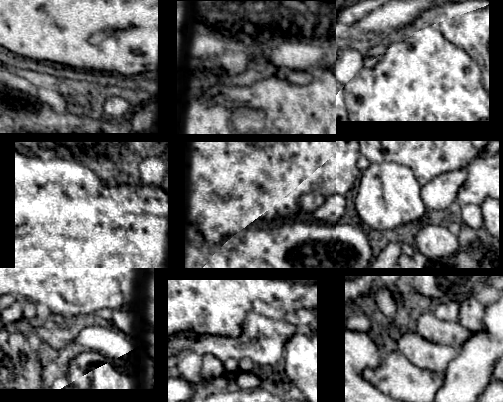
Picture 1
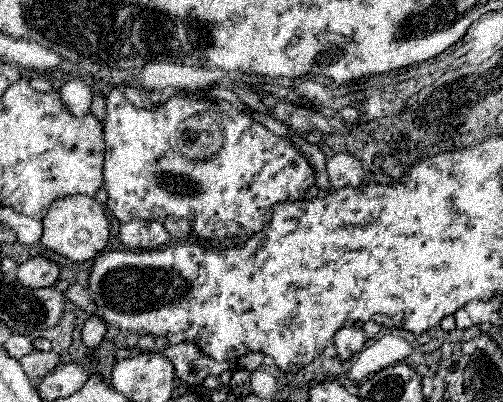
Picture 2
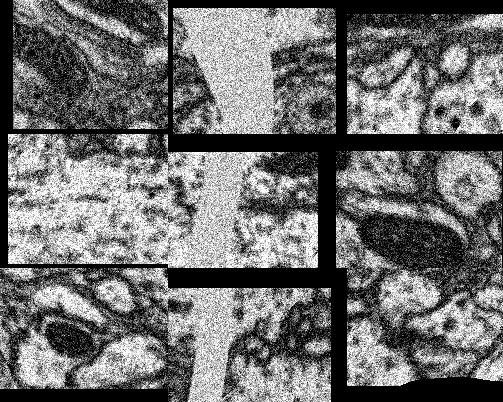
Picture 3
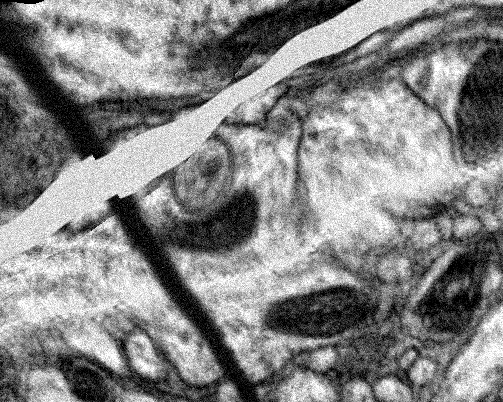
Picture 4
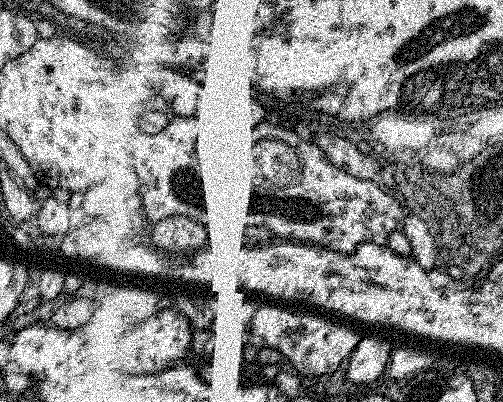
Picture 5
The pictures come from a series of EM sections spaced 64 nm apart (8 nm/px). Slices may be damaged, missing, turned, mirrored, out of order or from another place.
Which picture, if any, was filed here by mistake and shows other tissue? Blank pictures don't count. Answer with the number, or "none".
none

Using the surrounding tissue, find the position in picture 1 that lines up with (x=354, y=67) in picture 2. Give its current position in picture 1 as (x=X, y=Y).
(x=105, y=60)

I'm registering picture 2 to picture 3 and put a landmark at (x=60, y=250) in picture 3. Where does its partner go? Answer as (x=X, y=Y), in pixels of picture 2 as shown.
(x=389, y=287)

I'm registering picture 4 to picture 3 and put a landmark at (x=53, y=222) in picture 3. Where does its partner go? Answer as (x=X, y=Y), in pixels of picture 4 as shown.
(x=56, y=269)

